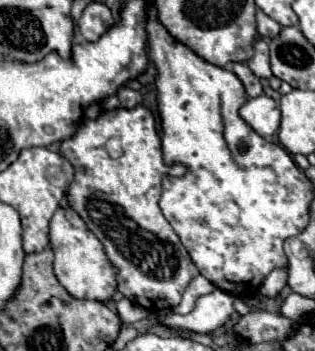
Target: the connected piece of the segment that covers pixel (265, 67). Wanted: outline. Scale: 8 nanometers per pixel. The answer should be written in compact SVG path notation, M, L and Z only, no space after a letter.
M258 40L254 44L254 56L246 64L258 78L270 78L272 76L270 60L268 60L268 44L264 40Z

